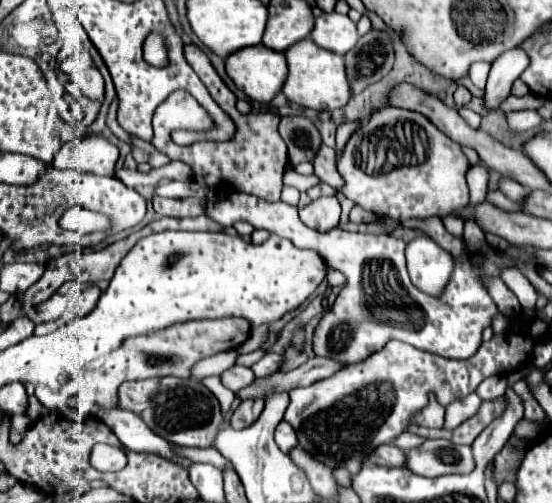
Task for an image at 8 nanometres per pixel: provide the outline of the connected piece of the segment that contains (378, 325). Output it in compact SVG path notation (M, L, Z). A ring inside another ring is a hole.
M248 194L218 196L216 200L208 202L206 214L222 226L232 226L234 222L244 220L244 222L250 222L256 230L268 230L272 234L278 234L280 238L290 240L298 248L316 250L316 252L320 252L320 256L324 256L324 260L330 268L336 268L346 276L344 288L336 296L334 304L320 318L320 322L314 330L314 340L312 340L312 348L314 348L316 356L330 358L330 360L340 362L340 364L362 362L372 352L384 348L386 342L390 342L390 340L402 340L402 342L408 342L420 350L428 350L428 352L440 354L444 358L470 358L470 356L474 356L482 344L482 330L492 324L492 316L498 312L496 304L492 302L486 288L482 286L482 276L498 276L500 268L514 266L512 262L498 258L494 254L486 254L484 258L478 258L478 260L468 260L466 264L456 264L456 270L452 274L452 292L450 292L452 298L446 300L446 296L444 296L444 298L432 300L432 296L424 296L410 282L408 272L406 272L404 242L400 238L394 238L392 234L356 234L356 232L346 232L340 228L318 232L318 230L306 226L298 218L298 208L288 206L282 200L264 202L264 200L260 200L256 196L248 196Z

